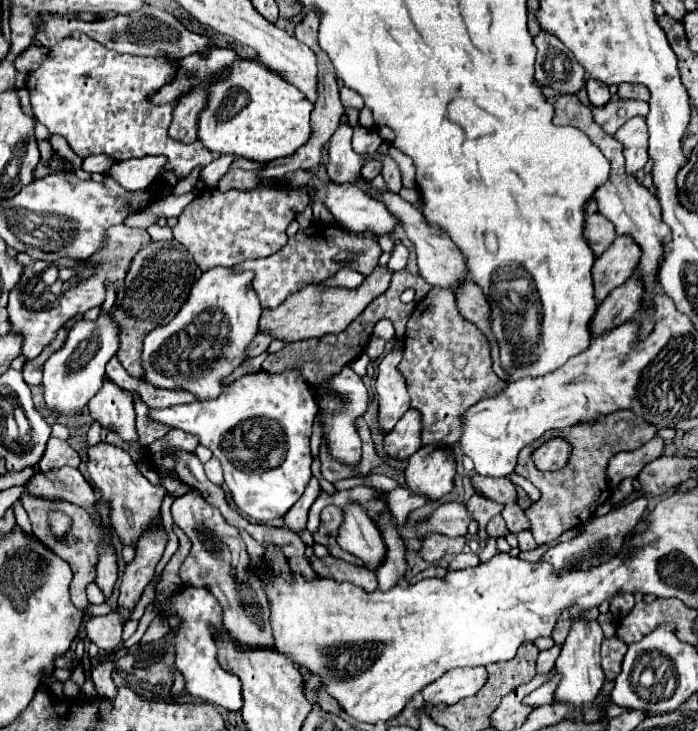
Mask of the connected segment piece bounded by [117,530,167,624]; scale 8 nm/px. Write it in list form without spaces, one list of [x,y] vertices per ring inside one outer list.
[[[151,530],[143,542],[139,542],[137,556],[131,564],[127,564],[121,586],[119,586],[119,598],[117,598],[117,614],[121,616],[121,622],[125,624],[135,610],[143,588],[151,582],[155,574],[155,566],[161,560],[161,554],[167,544],[167,532],[165,530]]]

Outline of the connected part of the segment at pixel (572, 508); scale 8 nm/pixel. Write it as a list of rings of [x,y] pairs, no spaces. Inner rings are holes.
[[[617,410],[613,414],[607,416],[599,416],[595,424],[589,422],[579,422],[571,428],[562,430],[547,431],[541,438],[537,439],[529,446],[525,446],[519,452],[519,462],[515,472],[525,476],[529,482],[533,482],[539,490],[541,490],[541,500],[531,504],[525,510],[525,516],[531,520],[531,532],[537,544],[545,544],[551,540],[557,540],[565,530],[575,528],[581,524],[581,514],[593,514],[597,500],[601,496],[601,488],[597,482],[607,482],[607,462],[615,452],[621,450],[637,450],[639,446],[643,446],[647,440],[651,440],[657,434],[657,428],[647,424],[643,418],[637,416],[637,430],[635,430],[635,414],[631,410]],[[553,437],[567,438],[573,446],[573,456],[567,462],[567,474],[565,470],[557,470],[557,472],[541,472],[535,468],[535,464],[531,462],[531,454]]]

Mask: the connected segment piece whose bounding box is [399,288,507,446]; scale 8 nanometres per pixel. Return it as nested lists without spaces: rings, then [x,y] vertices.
[[[431,288],[429,294],[415,306],[415,310],[407,322],[407,332],[403,338],[403,358],[399,362],[399,372],[403,374],[403,378],[407,382],[407,390],[411,396],[411,408],[421,414],[423,446],[427,444],[427,440],[437,446],[455,444],[459,414],[463,414],[463,410],[467,410],[467,406],[473,406],[475,402],[479,402],[487,396],[491,398],[507,386],[503,380],[497,378],[497,374],[491,368],[487,338],[459,314],[455,294],[447,288]]]

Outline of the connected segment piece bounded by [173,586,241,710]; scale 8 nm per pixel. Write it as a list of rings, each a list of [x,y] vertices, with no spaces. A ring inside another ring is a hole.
[[[183,586],[183,590],[173,598],[173,608],[183,620],[175,636],[175,646],[177,646],[177,666],[179,666],[179,672],[185,676],[187,692],[195,700],[217,704],[227,710],[239,710],[241,708],[241,682],[235,678],[235,674],[227,674],[219,666],[215,658],[215,640],[211,638],[211,632],[209,632],[209,624],[223,626],[219,604],[215,602],[215,598],[211,598],[211,594],[207,594],[207,590]]]

